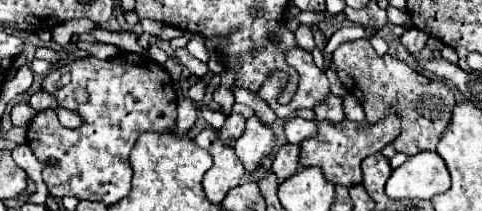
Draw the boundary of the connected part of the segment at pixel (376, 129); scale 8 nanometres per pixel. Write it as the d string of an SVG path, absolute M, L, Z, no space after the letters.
M389 111L389 117L385 117L377 125L369 125L365 121L355 123L355 121L347 121L347 119L339 125L331 125L327 121L321 121L317 125L319 125L319 135L305 139L301 143L299 163L303 167L321 167L327 181L341 183L347 187L361 183L361 161L367 155L379 153L399 133L399 121L397 121L397 115L393 111Z

